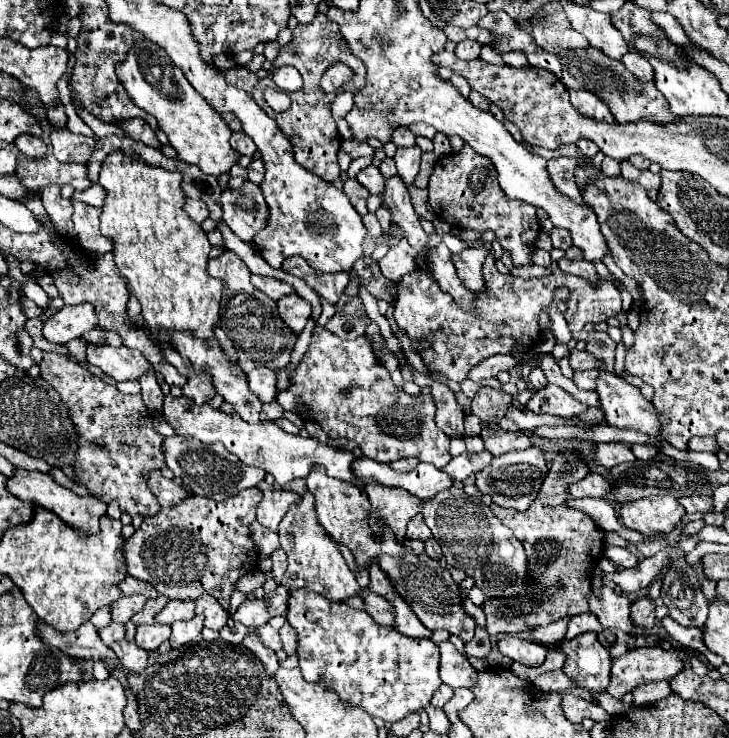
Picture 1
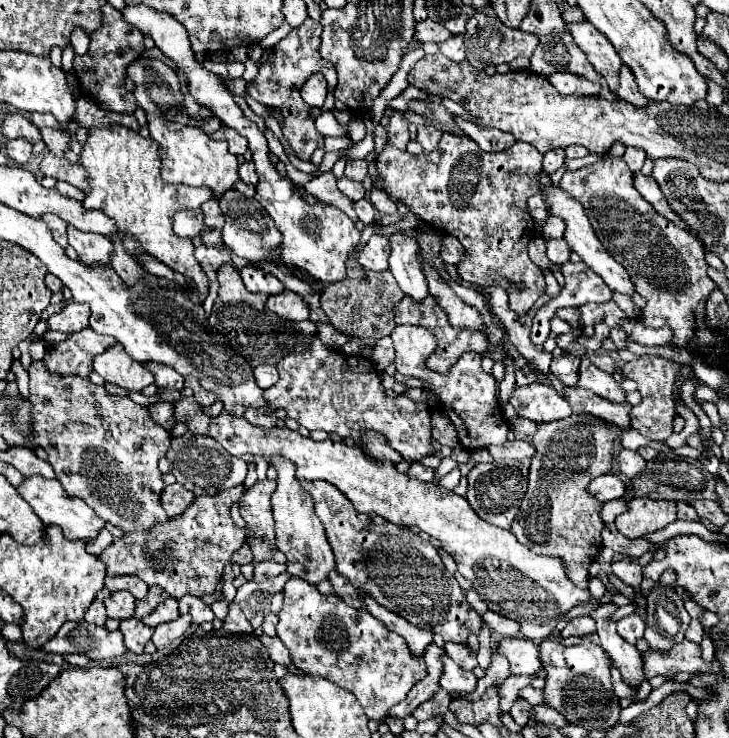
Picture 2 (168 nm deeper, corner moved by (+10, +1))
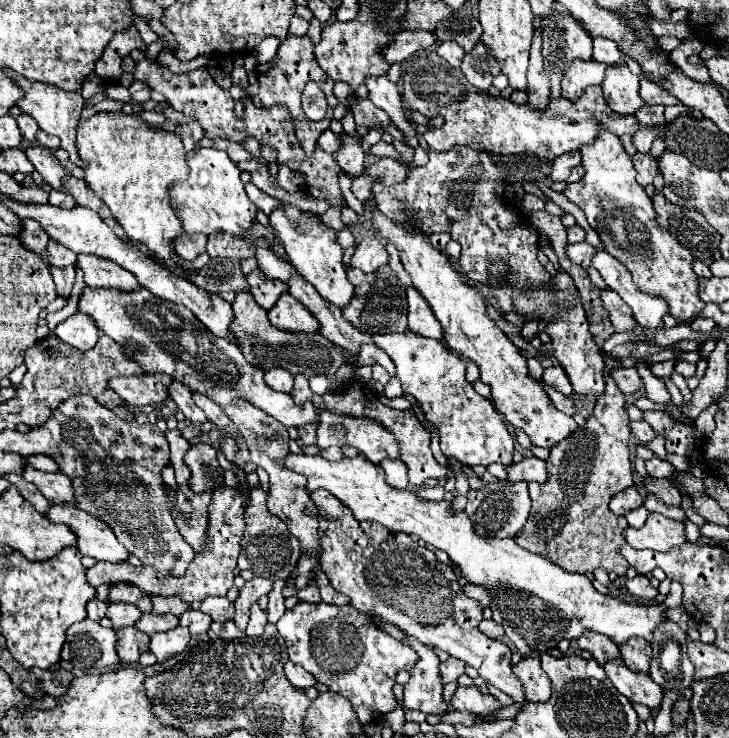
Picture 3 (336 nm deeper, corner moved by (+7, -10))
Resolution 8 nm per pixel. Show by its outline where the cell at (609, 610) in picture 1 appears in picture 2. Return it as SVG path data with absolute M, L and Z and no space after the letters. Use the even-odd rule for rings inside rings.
M611 617L597 619L597 635L601 639L601 647L609 653L615 667L621 671L621 677L625 683L637 687L641 677L641 653L635 649L635 645L627 643L617 633L617 621Z

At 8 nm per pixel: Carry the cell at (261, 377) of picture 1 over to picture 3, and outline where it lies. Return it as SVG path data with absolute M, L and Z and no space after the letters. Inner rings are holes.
M272 368L266 372L266 384L280 392L290 392L294 386L294 376L284 368Z

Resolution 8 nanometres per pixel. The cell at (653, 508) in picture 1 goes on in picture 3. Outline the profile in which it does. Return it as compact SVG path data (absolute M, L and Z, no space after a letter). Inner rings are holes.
M650 514L642 528L626 528L624 538L632 548L650 548L658 552L668 552L686 542L684 522L662 514Z

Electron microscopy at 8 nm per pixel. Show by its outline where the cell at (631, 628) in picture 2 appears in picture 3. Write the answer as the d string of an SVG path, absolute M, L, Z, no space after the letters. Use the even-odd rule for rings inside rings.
M632 640L628 648L620 648L624 652L624 664L632 672L650 672L650 660L652 660L652 648L648 644L640 644L640 640Z

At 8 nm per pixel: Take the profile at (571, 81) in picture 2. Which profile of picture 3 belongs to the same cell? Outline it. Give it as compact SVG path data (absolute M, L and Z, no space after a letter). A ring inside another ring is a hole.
M576 58L562 78L562 96L568 100L578 100L580 94L588 86L602 84L606 68L608 68L608 64L596 62L594 58L592 60L578 60Z

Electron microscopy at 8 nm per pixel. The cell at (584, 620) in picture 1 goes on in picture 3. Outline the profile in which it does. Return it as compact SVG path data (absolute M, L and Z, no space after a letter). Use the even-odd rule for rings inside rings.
M584 632L584 636L580 636L576 640L576 644L580 650L588 650L592 654L592 658L598 660L600 666L604 666L610 660L618 660L622 656L620 648L616 644L612 644L612 640L608 640L606 636L600 636L596 632Z

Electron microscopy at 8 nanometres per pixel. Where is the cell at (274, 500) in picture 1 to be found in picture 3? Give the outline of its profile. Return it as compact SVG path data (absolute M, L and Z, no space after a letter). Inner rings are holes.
M256 486L250 490L250 504L244 512L244 522L246 522L246 530L242 536L242 550L238 556L238 568L240 570L252 570L254 576L260 578L268 578L268 580L278 580L278 578L288 578L292 574L292 570L296 568L296 562L300 558L300 542L298 538L294 538L284 520L280 520L278 516L270 514L266 508L266 492Z

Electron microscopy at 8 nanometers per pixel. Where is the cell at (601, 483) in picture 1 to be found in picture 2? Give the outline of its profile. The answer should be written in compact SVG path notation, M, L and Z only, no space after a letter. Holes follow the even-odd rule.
M603 475L603 477L595 477L589 485L587 485L587 493L591 493L593 497L597 497L597 501L605 503L605 501L613 501L625 495L625 483L623 479L619 479L617 475Z

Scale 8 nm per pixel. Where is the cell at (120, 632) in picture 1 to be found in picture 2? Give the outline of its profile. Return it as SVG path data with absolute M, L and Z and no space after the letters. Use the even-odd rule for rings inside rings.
M93 601L93 605L91 605L91 607L87 609L87 613L85 613L85 621L87 621L87 623L95 623L95 625L105 627L105 621L107 621L105 605L99 603L99 601Z

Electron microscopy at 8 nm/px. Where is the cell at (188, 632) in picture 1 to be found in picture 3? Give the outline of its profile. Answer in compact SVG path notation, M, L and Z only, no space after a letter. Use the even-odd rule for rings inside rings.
M174 628L162 634L152 634L150 636L150 652L158 658L158 662L164 662L176 654L180 654L190 640L188 628Z

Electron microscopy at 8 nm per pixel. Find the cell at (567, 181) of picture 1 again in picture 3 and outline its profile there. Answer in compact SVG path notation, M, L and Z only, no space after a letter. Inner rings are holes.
M576 150L576 152L568 152L568 154L558 156L558 158L554 160L554 164L552 164L552 174L550 174L550 178L552 178L554 182L568 180L572 168L578 166L580 160L582 160L582 158L580 158L580 152L578 152L578 150Z

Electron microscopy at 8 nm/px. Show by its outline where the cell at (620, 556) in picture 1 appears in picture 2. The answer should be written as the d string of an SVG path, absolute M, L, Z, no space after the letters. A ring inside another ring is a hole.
M627 559L613 561L611 571L631 587L637 587L641 583L641 565L635 561L627 561Z

